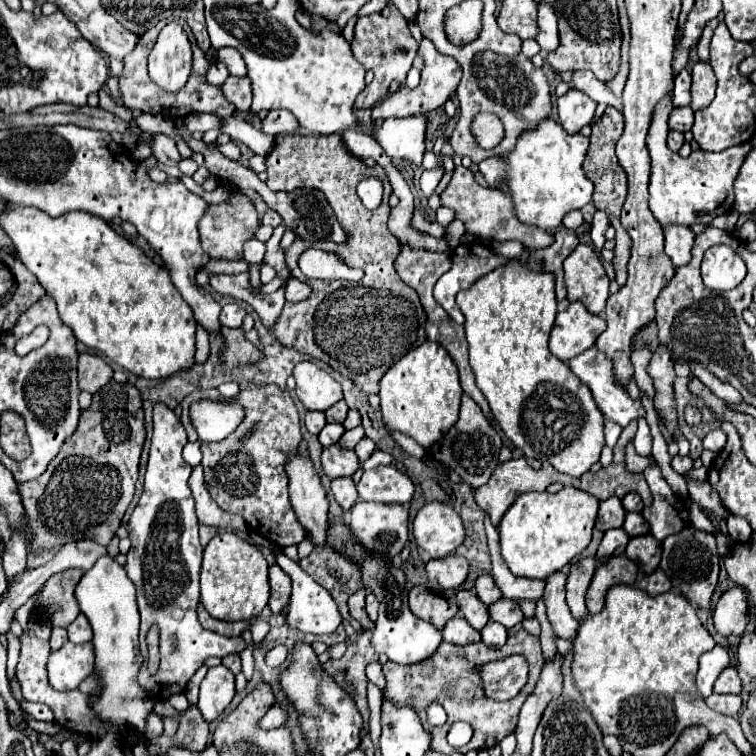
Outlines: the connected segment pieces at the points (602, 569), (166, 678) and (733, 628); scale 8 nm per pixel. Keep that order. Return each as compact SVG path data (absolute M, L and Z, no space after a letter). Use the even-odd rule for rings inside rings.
M621 555L621 557L611 557L609 561L601 563L591 579L591 585L587 589L587 609L589 613L599 613L605 603L605 593L609 587L615 583L635 583L637 579L637 565Z
M157 403L153 407L153 439L149 451L149 463L145 471L143 493L127 523L131 549L127 553L125 571L137 585L137 601L141 613L141 653L145 655L147 629L157 623L161 629L161 665L155 675L149 675L143 663L139 683L151 691L157 701L167 699L171 693L185 691L193 673L203 665L203 659L215 655L225 657L229 653L241 653L247 643L243 637L223 637L207 633L197 617L195 605L199 603L199 569L203 559L203 547L199 543L199 523L195 515L195 503L189 489L191 465L185 463L181 451L187 443L185 429L175 413Z
M733 587L725 591L713 613L715 629L725 637L741 635L749 623L747 609L749 609L747 593L741 587Z

